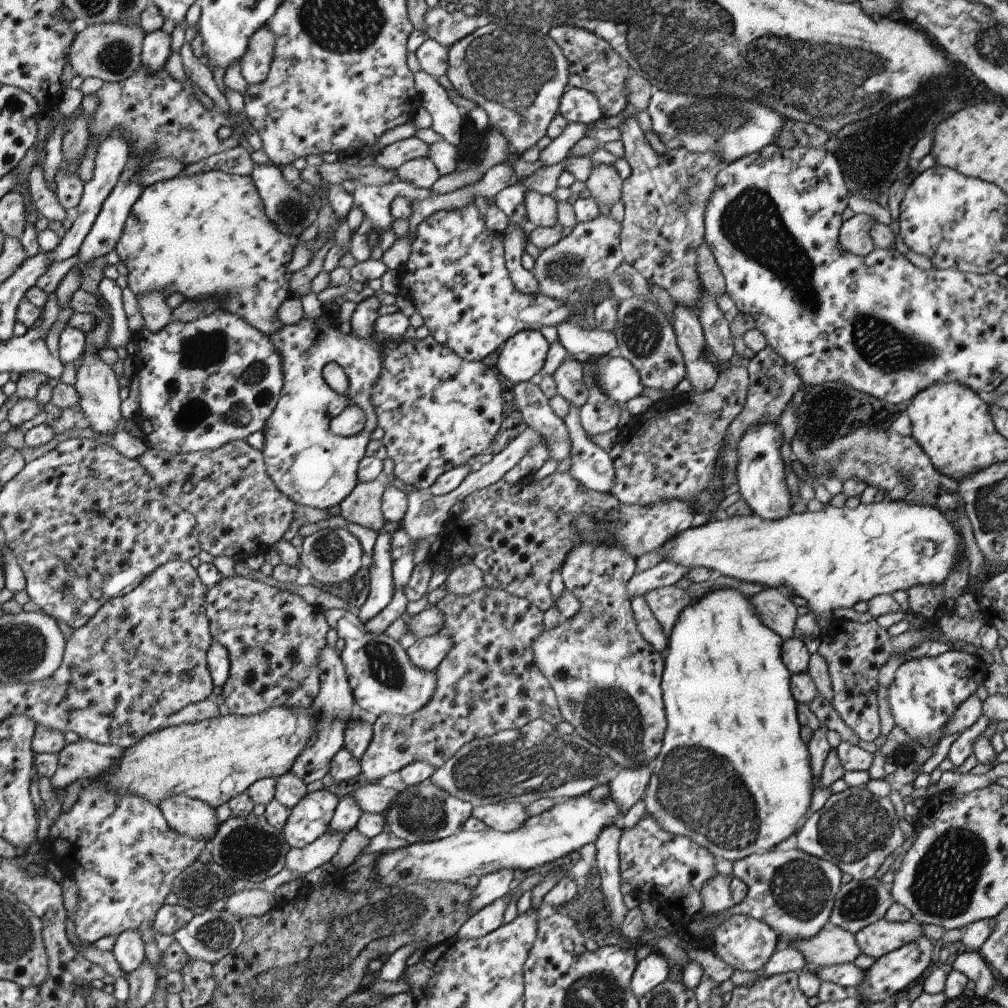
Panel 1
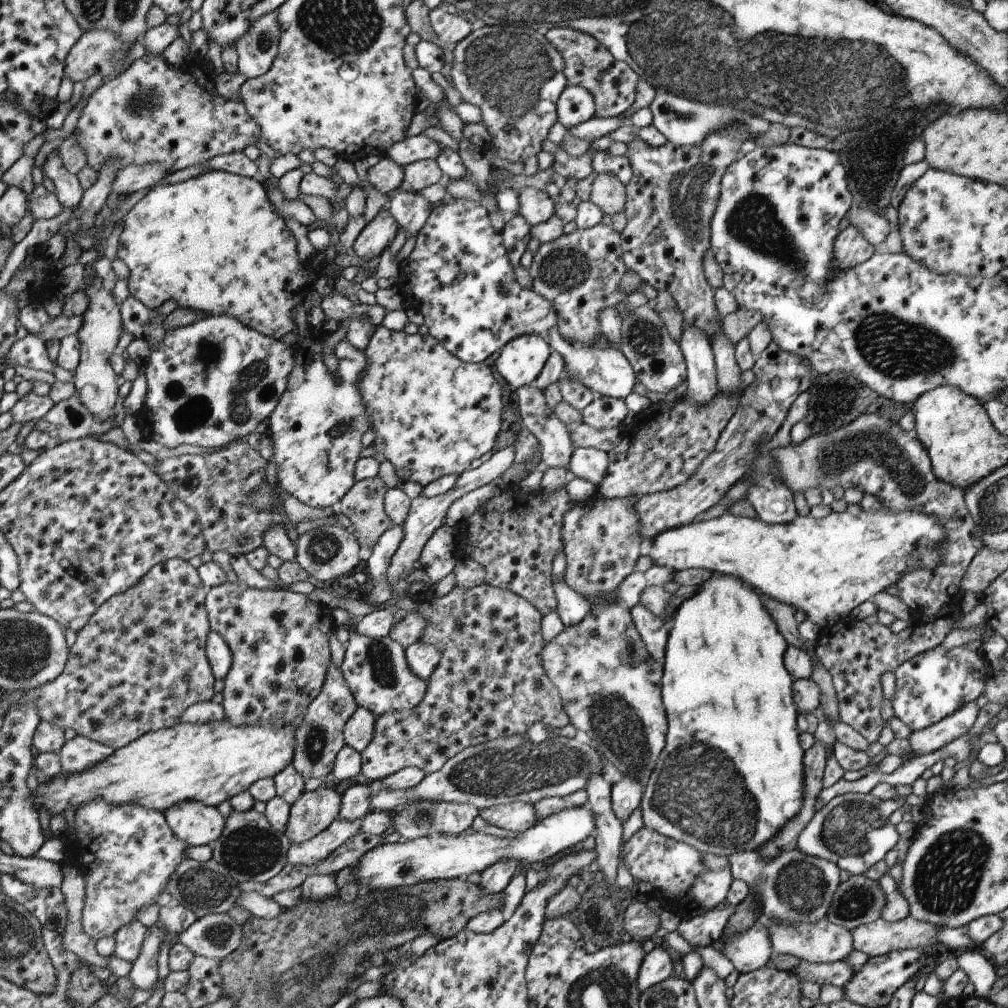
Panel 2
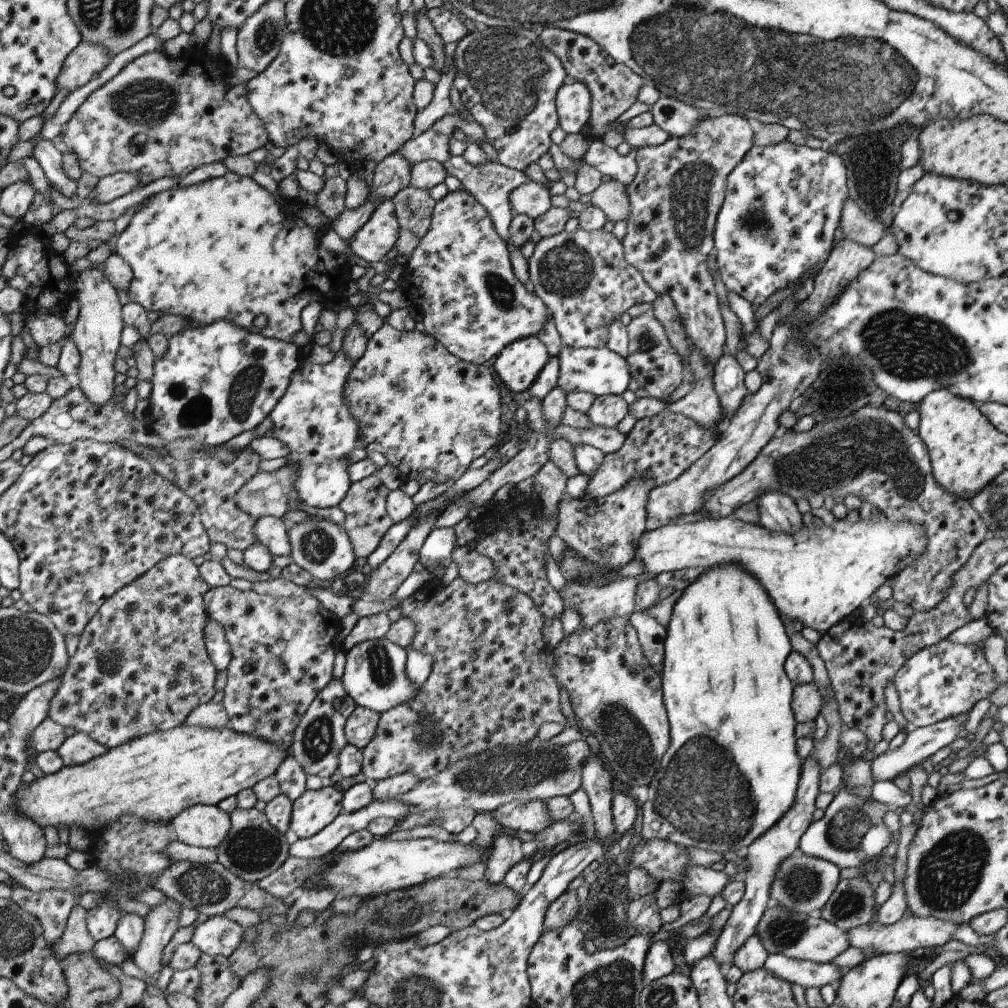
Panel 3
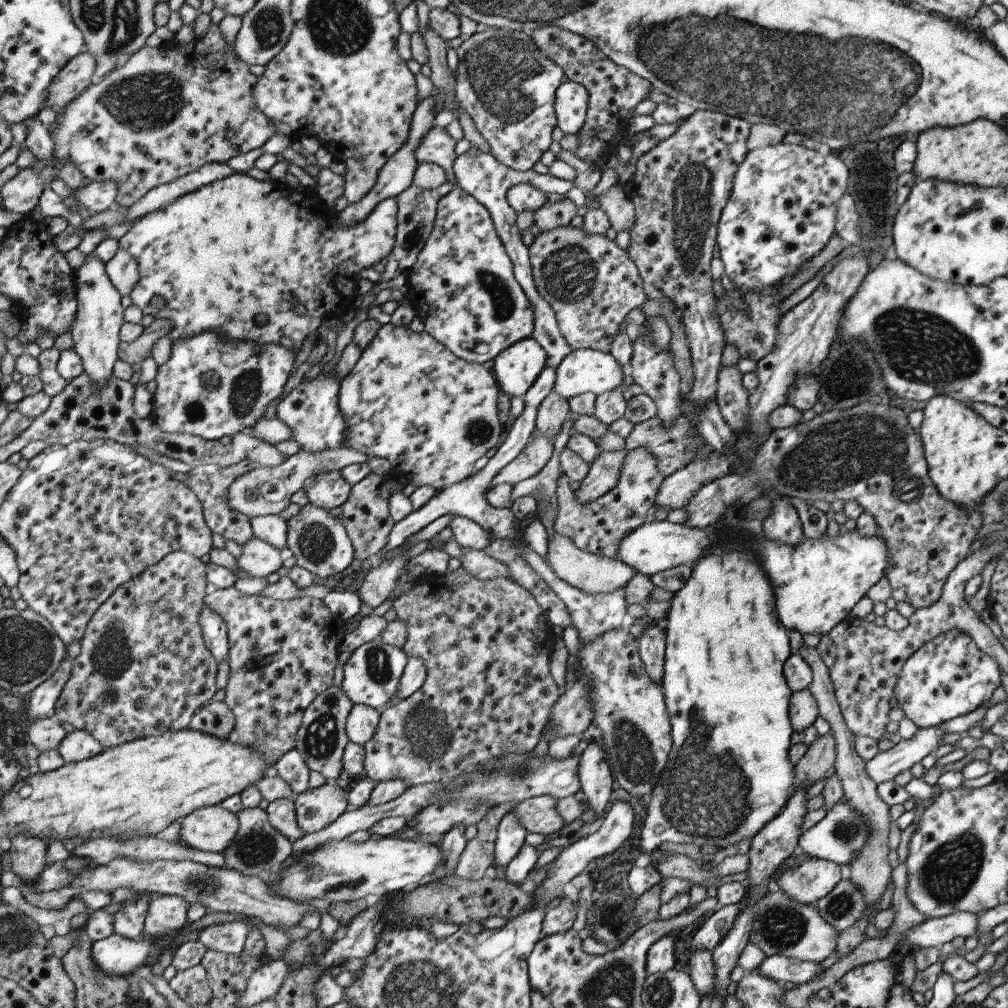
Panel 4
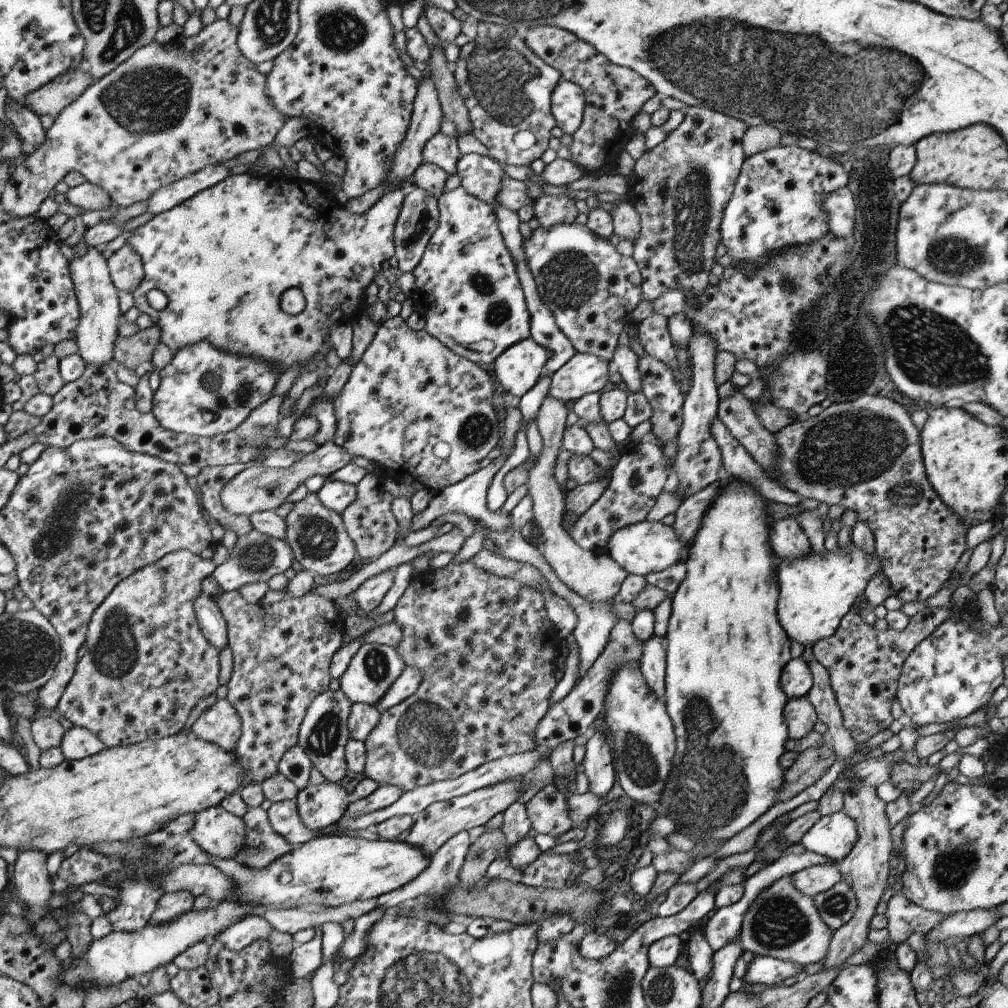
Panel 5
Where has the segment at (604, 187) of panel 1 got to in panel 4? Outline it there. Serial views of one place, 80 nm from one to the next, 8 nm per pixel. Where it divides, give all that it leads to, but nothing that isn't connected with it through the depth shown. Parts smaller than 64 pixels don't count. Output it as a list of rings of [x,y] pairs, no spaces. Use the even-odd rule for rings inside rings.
[[[614,185],[598,195],[600,209],[606,212],[611,226],[616,229],[630,231],[636,222],[634,204],[628,196],[627,188]]]

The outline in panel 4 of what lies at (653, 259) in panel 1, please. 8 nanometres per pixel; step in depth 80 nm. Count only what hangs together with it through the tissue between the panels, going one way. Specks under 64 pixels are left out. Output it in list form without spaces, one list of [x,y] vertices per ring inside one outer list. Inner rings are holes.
[[[696,110],[680,124],[675,134],[638,158],[633,180],[627,187],[636,216],[629,231],[628,256],[638,268],[648,299],[670,298],[680,313],[694,364],[694,386],[687,396],[690,406],[702,406],[716,397],[716,380],[726,340],[716,314],[710,264],[716,246],[717,225],[730,199],[734,174],[748,154],[750,130],[752,125],[745,119],[719,111]]]

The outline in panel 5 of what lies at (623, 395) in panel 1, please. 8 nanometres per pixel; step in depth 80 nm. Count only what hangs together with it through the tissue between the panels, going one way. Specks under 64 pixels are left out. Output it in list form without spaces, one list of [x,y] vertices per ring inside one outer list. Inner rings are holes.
[[[576,352],[562,368],[550,375],[548,395],[564,403],[599,392],[610,382],[612,360],[594,354]]]

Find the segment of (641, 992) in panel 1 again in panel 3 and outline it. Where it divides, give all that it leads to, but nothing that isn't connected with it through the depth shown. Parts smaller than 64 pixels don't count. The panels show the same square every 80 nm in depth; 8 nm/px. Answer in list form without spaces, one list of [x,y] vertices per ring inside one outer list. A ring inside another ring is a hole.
[[[671,941],[654,942],[645,957],[642,980],[645,985],[672,974],[676,964],[671,954]]]

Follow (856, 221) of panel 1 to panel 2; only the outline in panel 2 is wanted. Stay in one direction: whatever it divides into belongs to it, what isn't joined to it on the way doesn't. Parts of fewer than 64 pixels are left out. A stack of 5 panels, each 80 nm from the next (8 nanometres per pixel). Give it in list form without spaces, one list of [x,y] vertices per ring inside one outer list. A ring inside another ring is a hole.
[[[848,226],[842,230],[834,244],[834,264],[836,268],[854,268],[856,264],[862,264],[870,260],[875,248],[862,234],[856,226]]]

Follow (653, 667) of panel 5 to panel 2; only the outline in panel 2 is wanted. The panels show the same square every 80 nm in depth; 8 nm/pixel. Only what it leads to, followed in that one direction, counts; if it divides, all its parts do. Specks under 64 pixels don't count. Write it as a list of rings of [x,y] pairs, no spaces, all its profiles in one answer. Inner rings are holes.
[[[641,603],[631,609],[631,616],[646,649],[654,660],[663,661],[669,636],[669,625],[644,608]]]

